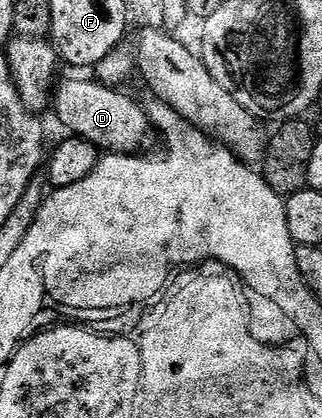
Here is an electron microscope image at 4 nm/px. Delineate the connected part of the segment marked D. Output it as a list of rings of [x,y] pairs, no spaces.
[[[70,79],[59,82],[50,103],[57,121],[75,138],[89,141],[98,150],[109,154],[137,154],[152,132],[147,112],[117,88],[91,79]]]

